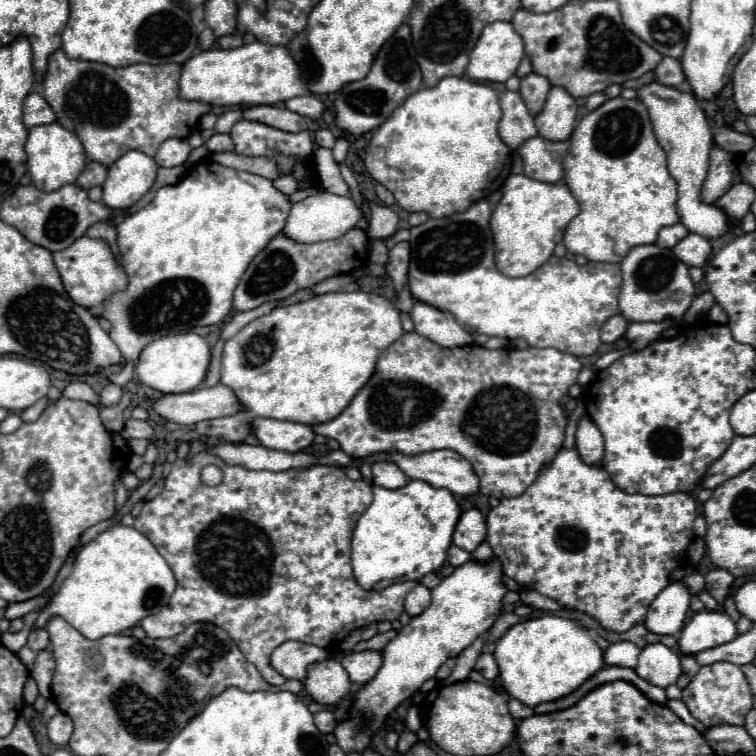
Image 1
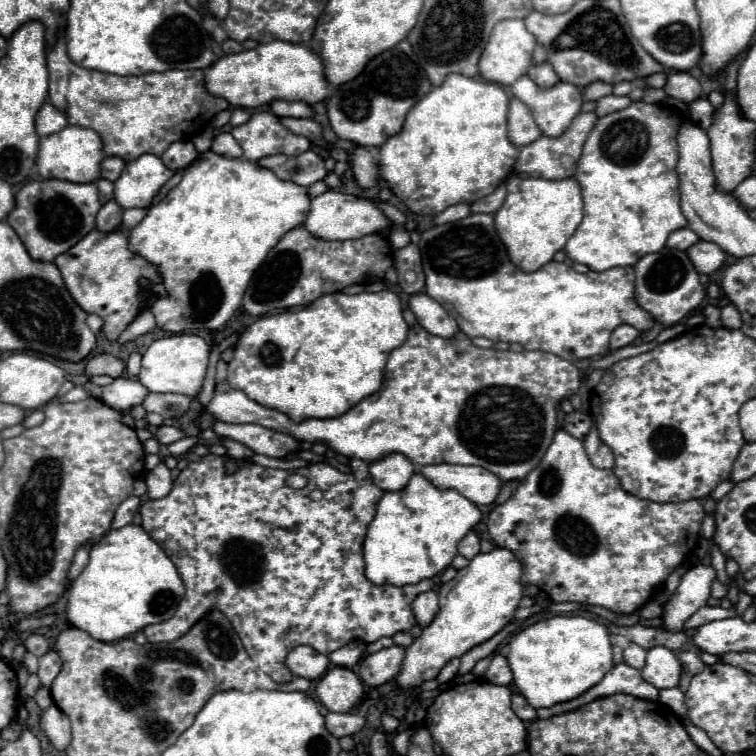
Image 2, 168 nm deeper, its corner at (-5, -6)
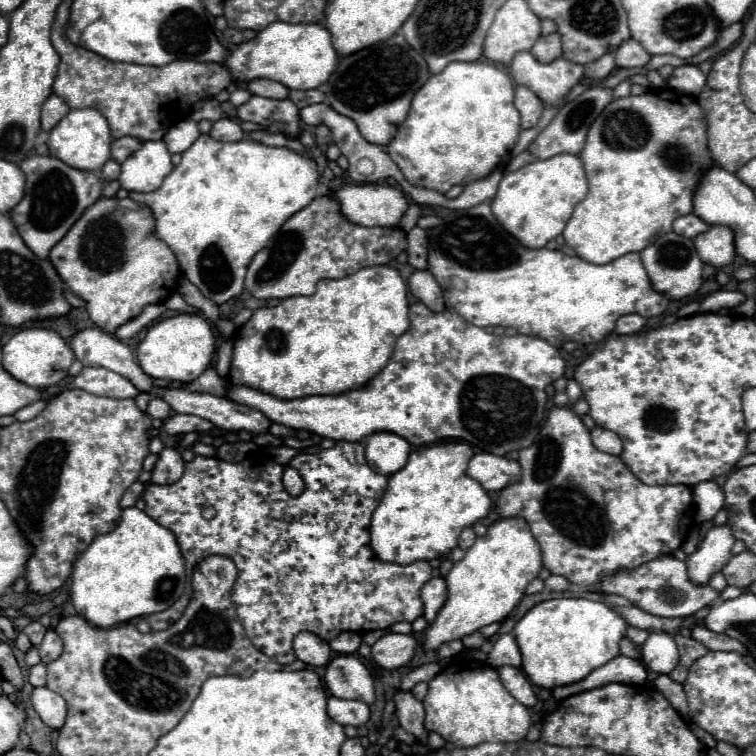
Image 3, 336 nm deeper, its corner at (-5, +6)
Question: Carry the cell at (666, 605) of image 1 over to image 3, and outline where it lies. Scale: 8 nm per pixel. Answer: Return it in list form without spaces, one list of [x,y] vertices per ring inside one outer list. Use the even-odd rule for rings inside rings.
[[[728,524],[720,528],[716,526],[710,528],[698,550],[686,558],[690,582],[698,586],[706,586],[712,574],[720,572],[722,566],[730,560],[732,546],[734,546],[734,536]]]

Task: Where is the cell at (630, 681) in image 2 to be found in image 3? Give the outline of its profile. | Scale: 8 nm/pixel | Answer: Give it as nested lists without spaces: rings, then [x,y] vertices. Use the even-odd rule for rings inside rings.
[[[620,654],[614,660],[610,660],[608,664],[590,672],[584,680],[568,684],[568,686],[554,688],[552,696],[554,696],[554,700],[564,700],[568,696],[574,696],[574,694],[580,694],[580,692],[586,692],[586,690],[594,690],[594,688],[600,688],[600,686],[610,684],[610,682],[642,686],[642,684],[648,682],[648,674],[646,674],[646,668],[642,666],[640,660]]]

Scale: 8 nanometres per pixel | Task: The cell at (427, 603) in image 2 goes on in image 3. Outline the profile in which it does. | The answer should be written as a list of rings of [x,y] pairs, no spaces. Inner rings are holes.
[[[432,578],[422,586],[420,598],[424,602],[424,618],[428,620],[428,624],[436,618],[438,610],[442,608],[442,604],[446,602],[446,582],[444,578]]]

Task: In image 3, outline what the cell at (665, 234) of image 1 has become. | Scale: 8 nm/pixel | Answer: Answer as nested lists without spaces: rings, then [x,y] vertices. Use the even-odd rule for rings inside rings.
[[[686,214],[686,216],[676,218],[674,224],[672,224],[672,228],[674,228],[674,232],[678,232],[680,236],[694,238],[694,236],[706,232],[706,228],[710,228],[710,226],[708,226],[704,220],[700,220],[698,216],[694,216],[694,214]]]

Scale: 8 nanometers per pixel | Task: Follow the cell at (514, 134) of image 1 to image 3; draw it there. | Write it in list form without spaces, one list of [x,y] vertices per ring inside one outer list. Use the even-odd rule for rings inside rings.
[[[516,86],[516,94],[514,94],[514,106],[520,112],[520,126],[526,128],[534,128],[536,122],[540,120],[540,114],[544,110],[544,104],[538,100],[538,96],[534,96],[534,92],[530,92],[526,86]]]

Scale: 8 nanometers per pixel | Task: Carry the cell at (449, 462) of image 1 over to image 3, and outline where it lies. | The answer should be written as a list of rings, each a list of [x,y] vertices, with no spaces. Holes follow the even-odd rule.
[[[488,452],[474,454],[468,462],[466,476],[474,478],[488,492],[498,492],[510,482],[520,480],[520,466],[514,460],[506,460]]]

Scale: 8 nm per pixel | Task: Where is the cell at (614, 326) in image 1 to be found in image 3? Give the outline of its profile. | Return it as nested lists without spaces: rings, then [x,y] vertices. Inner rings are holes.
[[[626,314],[622,318],[618,318],[616,322],[616,334],[634,334],[634,332],[640,332],[644,328],[646,320],[638,314]]]

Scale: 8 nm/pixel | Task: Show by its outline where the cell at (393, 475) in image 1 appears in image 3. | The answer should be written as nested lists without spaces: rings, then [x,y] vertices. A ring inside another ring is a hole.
[[[392,432],[372,434],[366,442],[366,460],[374,472],[382,476],[390,476],[406,466],[412,448],[408,440]]]

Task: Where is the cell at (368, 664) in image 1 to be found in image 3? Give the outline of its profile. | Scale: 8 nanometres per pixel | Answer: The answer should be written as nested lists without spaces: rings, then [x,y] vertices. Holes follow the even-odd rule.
[[[386,634],[372,646],[372,660],[384,670],[394,670],[404,666],[414,656],[414,648],[414,636]]]

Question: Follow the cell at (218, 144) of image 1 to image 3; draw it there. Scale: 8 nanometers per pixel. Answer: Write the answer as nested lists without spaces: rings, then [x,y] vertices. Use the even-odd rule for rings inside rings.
[[[222,118],[222,120],[216,120],[212,130],[210,130],[210,136],[214,140],[224,140],[224,142],[240,142],[244,138],[244,132],[240,128],[238,122],[234,120],[228,120],[228,118]]]

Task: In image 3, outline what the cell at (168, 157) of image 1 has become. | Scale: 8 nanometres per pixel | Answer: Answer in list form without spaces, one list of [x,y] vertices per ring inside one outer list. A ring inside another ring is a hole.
[[[182,120],[166,132],[164,142],[172,154],[182,154],[194,144],[198,136],[200,136],[198,124],[194,120]]]

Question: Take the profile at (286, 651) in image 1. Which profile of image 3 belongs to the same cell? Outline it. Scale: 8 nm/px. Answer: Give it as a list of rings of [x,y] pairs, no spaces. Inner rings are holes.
[[[300,632],[294,638],[294,654],[308,666],[326,666],[332,658],[328,642],[314,636],[312,632]]]

